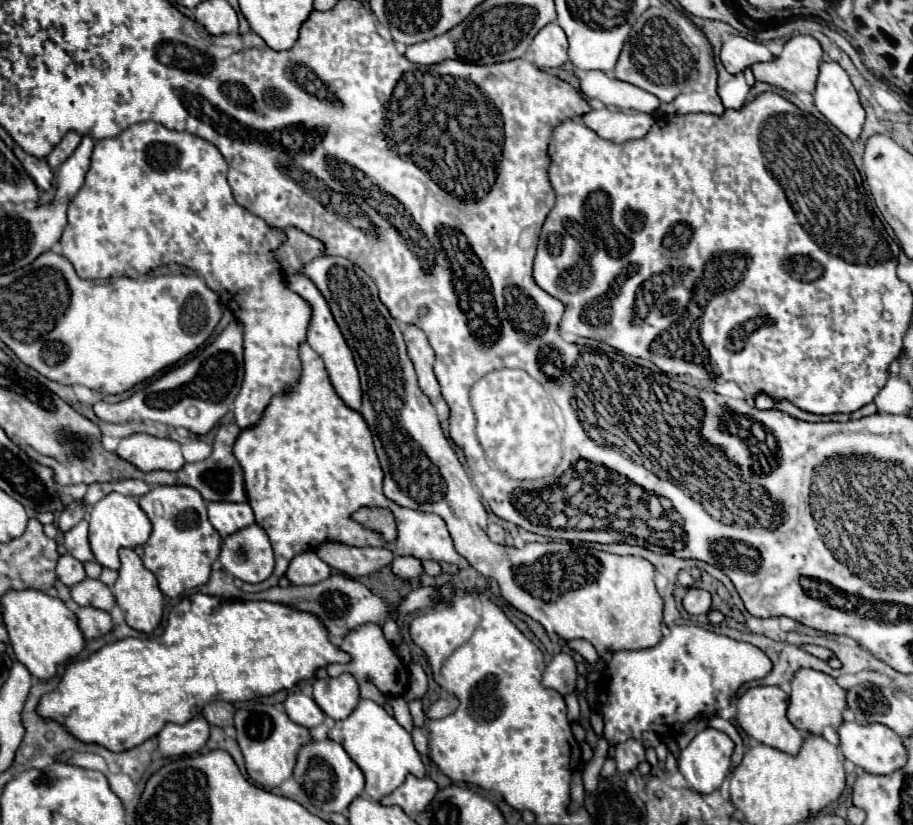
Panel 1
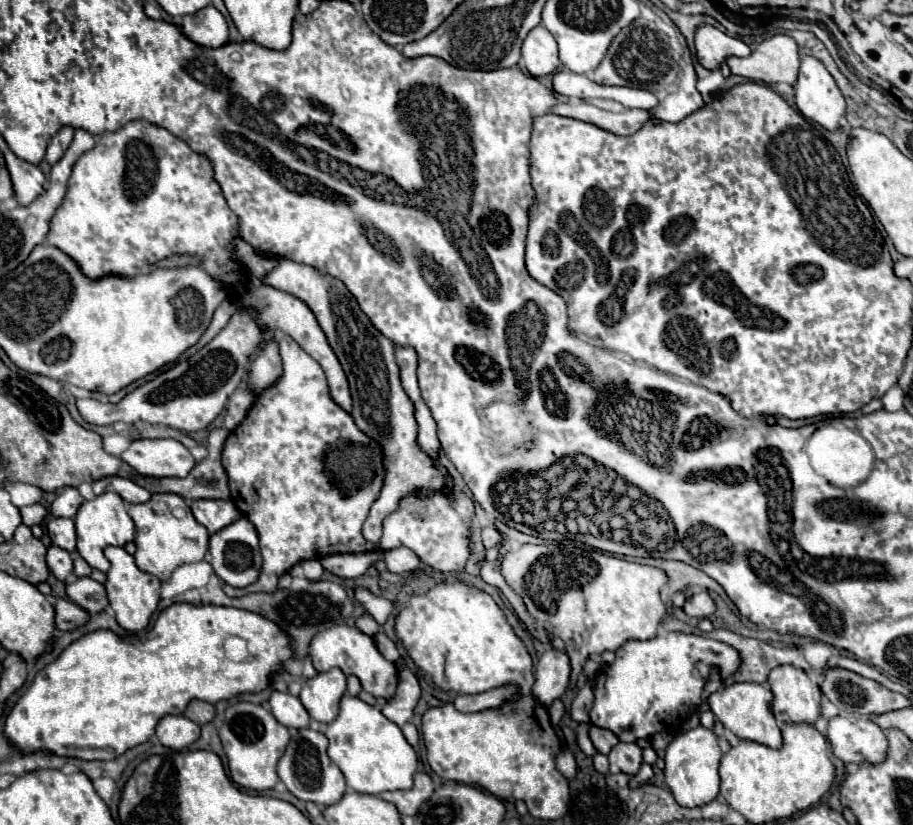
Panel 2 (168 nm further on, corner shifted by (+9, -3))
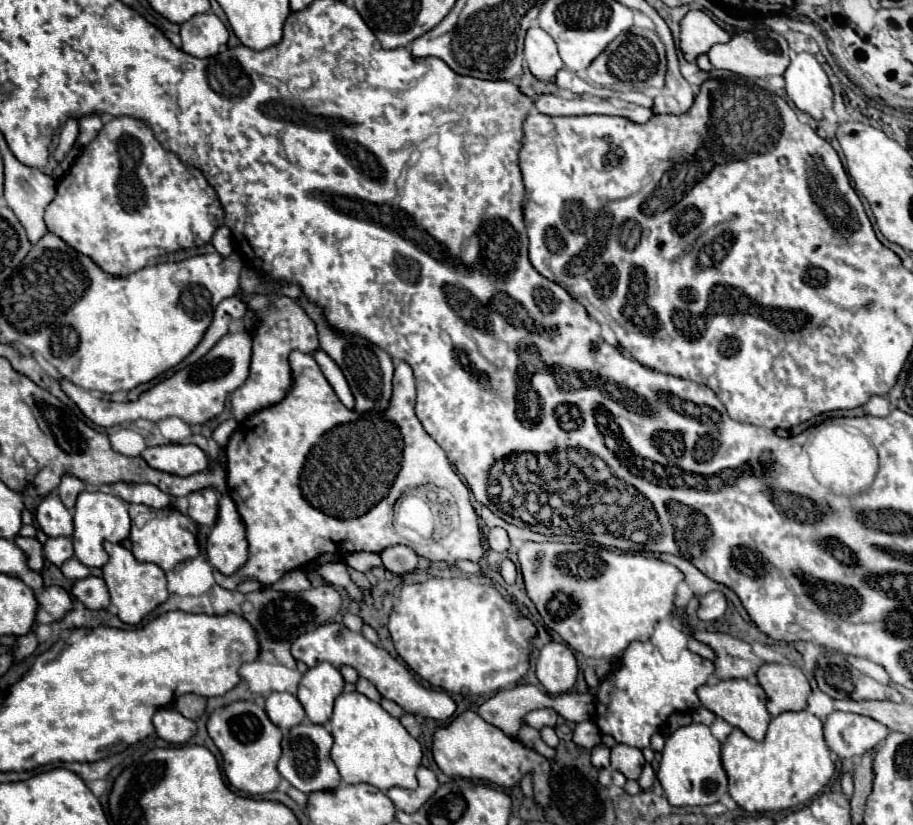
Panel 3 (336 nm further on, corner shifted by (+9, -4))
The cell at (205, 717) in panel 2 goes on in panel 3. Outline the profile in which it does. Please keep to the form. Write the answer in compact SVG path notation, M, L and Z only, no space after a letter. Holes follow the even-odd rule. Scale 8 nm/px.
M182 694L174 700L174 708L190 720L196 720L204 712L204 706L206 706L206 698L198 694Z

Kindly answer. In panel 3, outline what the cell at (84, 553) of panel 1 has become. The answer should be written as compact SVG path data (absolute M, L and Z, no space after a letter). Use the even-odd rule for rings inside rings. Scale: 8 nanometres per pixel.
M54 492L40 500L34 518L46 536L70 536L74 532L72 514Z

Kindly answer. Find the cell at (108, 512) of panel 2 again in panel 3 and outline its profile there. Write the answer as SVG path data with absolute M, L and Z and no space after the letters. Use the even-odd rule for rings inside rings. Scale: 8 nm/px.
M100 490L96 492L80 492L78 502L76 502L76 512L74 512L74 556L86 564L88 568L98 566L102 568L108 562L108 554L104 550L104 542L122 542L130 534L130 516L128 516L128 504L114 496L114 494L104 494Z

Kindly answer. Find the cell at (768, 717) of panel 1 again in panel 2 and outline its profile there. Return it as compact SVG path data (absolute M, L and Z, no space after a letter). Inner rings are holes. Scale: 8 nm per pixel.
M732 683L728 687L724 687L718 693L712 693L708 699L708 705L712 709L712 713L716 715L716 719L730 729L736 737L740 739L748 739L772 749L780 749L782 747L782 731L776 725L776 719L772 715L772 691L766 689L760 683Z

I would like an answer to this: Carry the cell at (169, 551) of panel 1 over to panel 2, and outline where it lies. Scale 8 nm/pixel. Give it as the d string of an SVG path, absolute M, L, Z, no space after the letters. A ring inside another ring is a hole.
M156 493L146 503L128 505L128 513L136 525L136 565L138 569L158 577L162 583L170 579L176 567L184 563L202 561L208 551L208 531L198 525L186 501L176 493Z

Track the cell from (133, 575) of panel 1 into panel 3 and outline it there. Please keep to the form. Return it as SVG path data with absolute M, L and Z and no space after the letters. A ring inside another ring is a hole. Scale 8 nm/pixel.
M104 542L104 548L110 556L108 564L102 568L104 580L110 590L110 600L118 608L118 616L126 624L138 624L148 612L152 612L158 604L168 600L168 588L166 588L166 574L158 564L152 562L138 562L130 550L126 550L120 544Z

